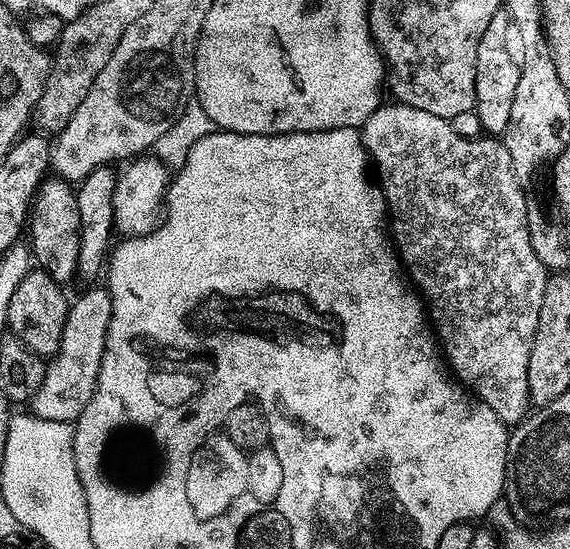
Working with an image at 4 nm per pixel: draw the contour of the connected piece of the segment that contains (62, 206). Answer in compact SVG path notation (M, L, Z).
M48 177L40 184L39 192L34 200L34 210L30 215L30 235L31 231L30 250L35 266L45 271L57 283L67 284L67 279L76 275L80 222L75 190L63 179Z

